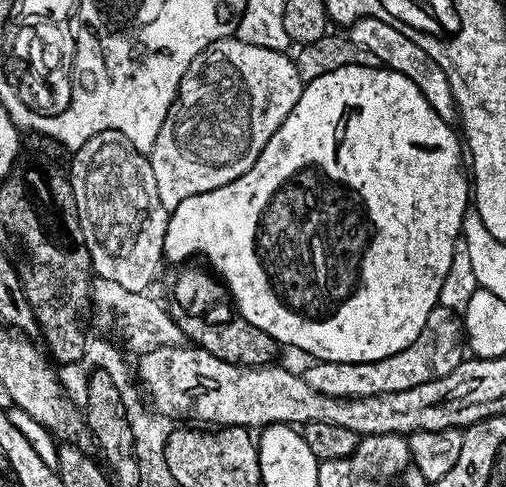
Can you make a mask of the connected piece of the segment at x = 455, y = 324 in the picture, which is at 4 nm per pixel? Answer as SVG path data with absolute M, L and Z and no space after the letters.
M436 307L430 310L426 318L426 326L422 326L422 334L406 350L398 350L398 354L390 354L374 362L334 362L321 360L313 363L313 368L303 369L302 375L314 390L322 394L330 394L334 398L366 398L378 394L390 394L398 390L410 390L410 386L422 386L422 382L430 382L450 374L460 365L466 356L466 339L461 317L451 308Z

